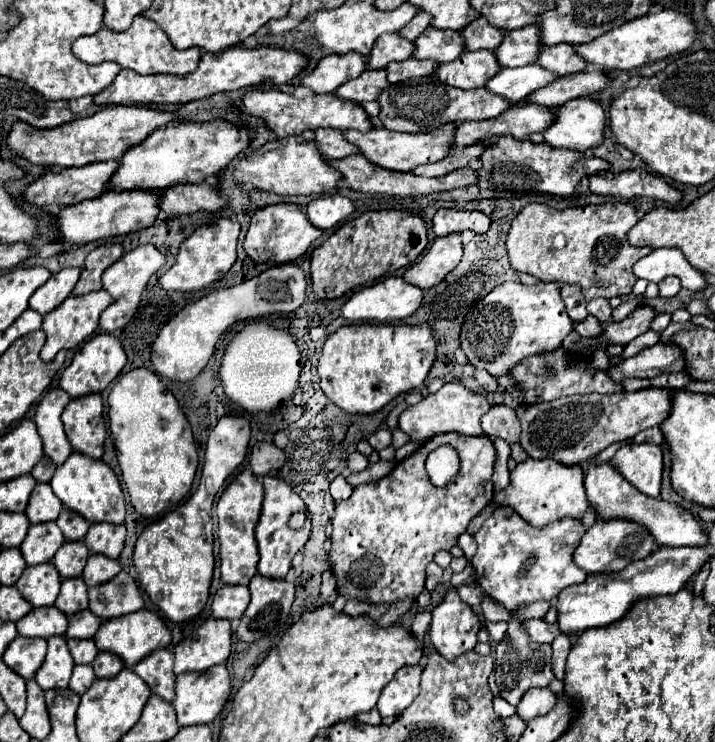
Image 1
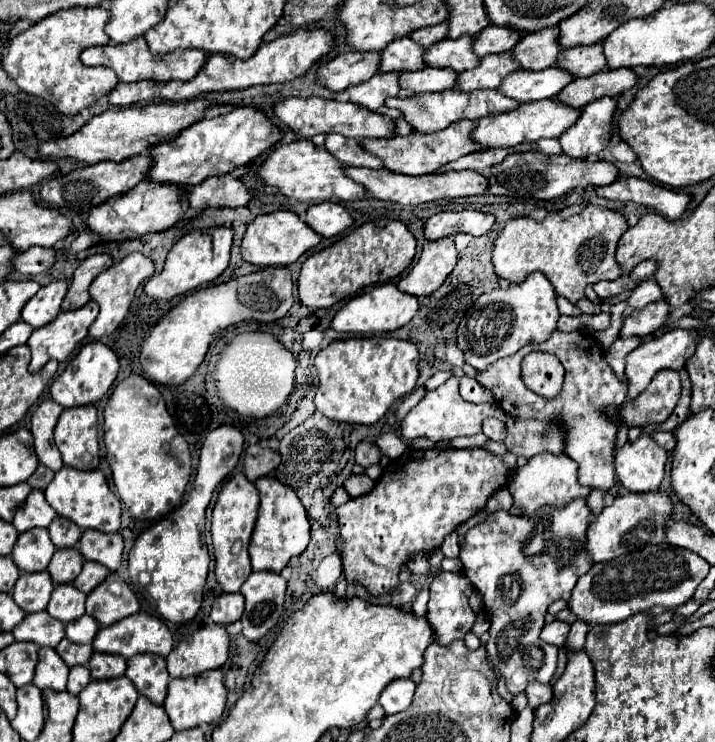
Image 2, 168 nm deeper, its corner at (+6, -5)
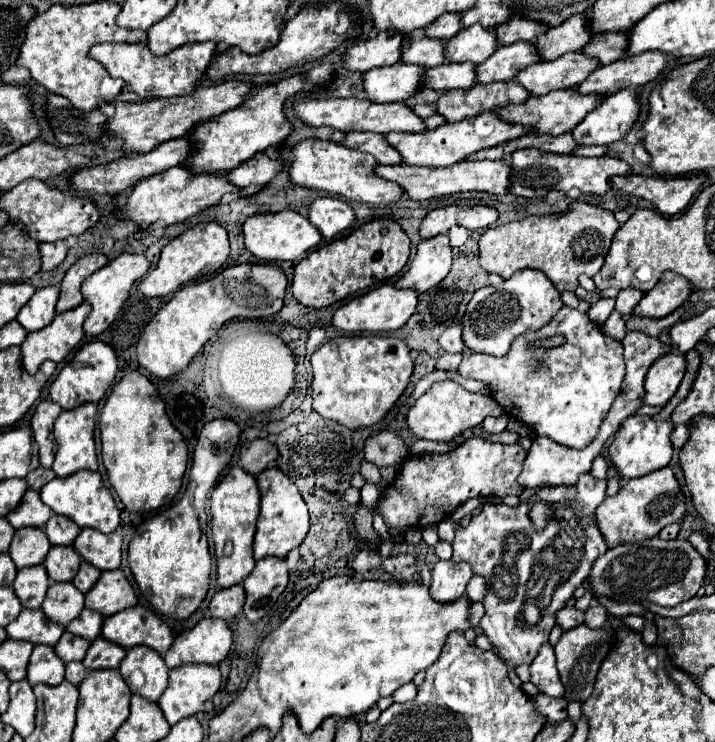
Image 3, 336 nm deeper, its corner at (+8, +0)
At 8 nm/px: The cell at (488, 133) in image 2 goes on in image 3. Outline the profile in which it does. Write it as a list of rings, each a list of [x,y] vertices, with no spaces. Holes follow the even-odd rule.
[[[574,88],[572,90],[554,90],[550,94],[544,96],[530,96],[524,104],[510,104],[498,110],[500,120],[508,122],[508,124],[520,124],[530,128],[530,132],[550,132],[550,136],[560,136],[562,132],[570,132],[576,124],[580,124],[584,120],[584,116],[588,112],[592,112],[596,108],[596,104],[600,102],[600,96],[584,96],[578,94]]]

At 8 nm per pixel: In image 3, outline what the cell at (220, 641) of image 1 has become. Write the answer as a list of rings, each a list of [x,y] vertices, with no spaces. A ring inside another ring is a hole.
[[[204,618],[192,630],[176,636],[164,656],[168,668],[184,664],[218,664],[232,648],[232,630],[224,620]]]

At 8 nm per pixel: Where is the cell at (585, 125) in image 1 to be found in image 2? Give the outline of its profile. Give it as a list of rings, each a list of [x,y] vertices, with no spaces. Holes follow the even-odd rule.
[[[602,97],[588,103],[582,109],[580,119],[558,139],[562,151],[578,159],[600,153],[610,143],[616,109],[618,101],[614,97]]]

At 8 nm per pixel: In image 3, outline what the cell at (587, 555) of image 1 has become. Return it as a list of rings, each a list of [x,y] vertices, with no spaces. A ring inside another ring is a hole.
[[[662,468],[652,472],[650,476],[642,476],[638,480],[628,480],[616,496],[608,496],[596,508],[596,522],[608,546],[622,544],[622,542],[638,542],[646,538],[658,536],[658,532],[684,516],[684,494],[680,484],[676,482],[670,468]]]

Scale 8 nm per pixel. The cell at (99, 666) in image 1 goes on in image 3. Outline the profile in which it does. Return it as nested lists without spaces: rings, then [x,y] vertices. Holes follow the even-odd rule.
[[[98,636],[88,652],[86,652],[86,658],[82,660],[84,666],[88,670],[102,670],[102,668],[118,668],[122,658],[126,656],[126,650],[120,648],[118,644],[110,644],[108,640],[104,640],[102,636]]]

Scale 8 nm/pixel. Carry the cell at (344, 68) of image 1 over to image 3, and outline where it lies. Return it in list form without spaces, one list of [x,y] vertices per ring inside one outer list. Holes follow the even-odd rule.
[[[380,32],[376,38],[350,46],[342,58],[342,68],[364,74],[376,66],[392,66],[400,60],[402,38],[394,32]]]

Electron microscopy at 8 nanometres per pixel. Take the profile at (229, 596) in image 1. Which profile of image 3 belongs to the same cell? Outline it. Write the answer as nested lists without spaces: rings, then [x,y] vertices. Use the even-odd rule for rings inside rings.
[[[238,584],[226,590],[218,590],[212,596],[208,608],[210,608],[212,618],[230,620],[242,612],[242,606],[244,606],[244,588]]]

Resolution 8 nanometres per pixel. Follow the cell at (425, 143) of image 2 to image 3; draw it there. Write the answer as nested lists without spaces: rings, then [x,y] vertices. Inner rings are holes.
[[[482,112],[474,118],[466,118],[460,122],[446,122],[438,126],[436,130],[424,130],[416,134],[402,134],[402,132],[390,132],[386,134],[386,140],[390,146],[394,146],[402,154],[402,162],[408,166],[429,166],[429,167],[448,167],[456,162],[462,162],[468,154],[478,152],[482,148],[492,148],[496,144],[502,144],[506,140],[524,136],[526,128],[506,124],[498,118],[496,112]]]

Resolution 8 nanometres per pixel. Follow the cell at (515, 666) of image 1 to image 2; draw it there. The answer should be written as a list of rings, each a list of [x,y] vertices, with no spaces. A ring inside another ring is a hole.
[[[578,497],[570,501],[562,509],[540,509],[532,515],[510,515],[508,511],[490,513],[482,523],[472,527],[460,549],[460,561],[464,575],[472,581],[472,585],[484,595],[484,613],[490,621],[490,639],[486,643],[488,659],[492,667],[506,679],[508,691],[518,695],[526,689],[530,681],[548,683],[556,671],[556,647],[544,643],[540,639],[540,631],[544,627],[544,617],[548,607],[558,601],[570,599],[570,593],[590,567],[592,557],[586,553],[586,529],[590,523],[592,511],[586,505],[586,497]]]

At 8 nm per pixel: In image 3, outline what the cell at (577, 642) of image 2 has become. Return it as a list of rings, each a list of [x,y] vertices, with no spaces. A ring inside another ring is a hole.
[[[596,604],[596,606],[590,606],[586,612],[584,612],[584,624],[588,628],[602,628],[606,624],[606,618],[608,618],[608,612],[602,604]]]

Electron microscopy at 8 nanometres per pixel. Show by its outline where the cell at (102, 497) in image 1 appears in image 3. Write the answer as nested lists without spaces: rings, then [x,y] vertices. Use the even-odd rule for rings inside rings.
[[[82,470],[82,472],[74,472],[70,476],[64,476],[64,478],[56,476],[54,480],[50,480],[50,484],[46,484],[46,488],[40,490],[40,496],[42,496],[42,502],[52,508],[52,512],[68,516],[80,528],[94,528],[98,532],[110,534],[120,524],[120,512],[116,508],[116,502],[112,498],[110,490],[104,486],[102,476],[98,472]]]

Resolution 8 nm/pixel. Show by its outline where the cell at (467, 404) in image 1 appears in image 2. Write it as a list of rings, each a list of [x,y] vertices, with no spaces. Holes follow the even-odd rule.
[[[450,377],[444,385],[440,385],[438,389],[426,393],[426,397],[414,407],[410,409],[410,413],[404,417],[402,421],[402,437],[406,441],[410,439],[430,439],[430,441],[440,441],[440,439],[454,439],[454,437],[470,437],[482,431],[482,421],[486,417],[496,417],[496,419],[506,419],[506,413],[496,405],[496,403],[468,403],[460,397],[458,393],[458,379]]]

